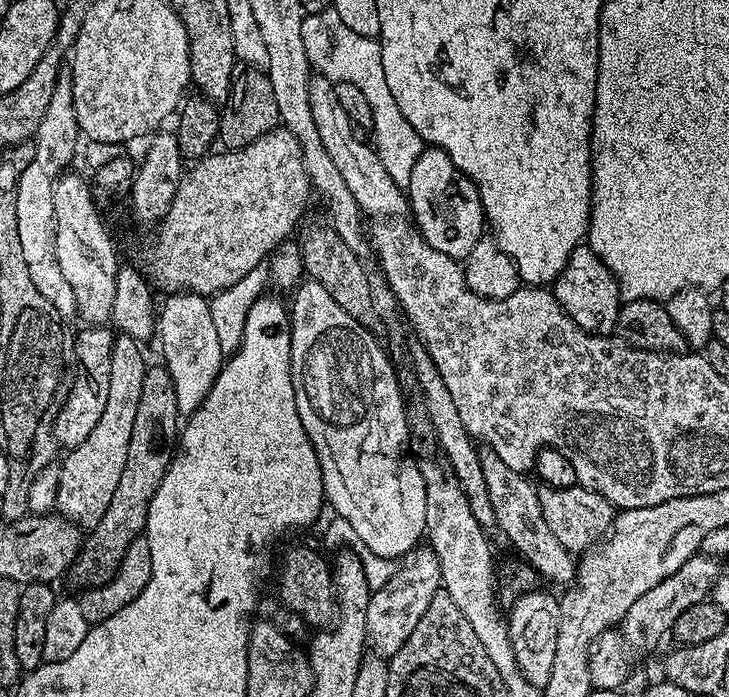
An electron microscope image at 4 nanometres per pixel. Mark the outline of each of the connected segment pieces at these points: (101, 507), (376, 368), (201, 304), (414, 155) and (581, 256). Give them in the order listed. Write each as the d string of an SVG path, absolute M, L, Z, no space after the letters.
M120 334L112 341L110 354L110 390L106 394L106 406L98 426L90 430L86 442L67 453L65 460L59 461L60 477L56 491L56 508L63 515L78 522L79 527L91 530L98 526L118 482L122 470L126 470L126 450L130 446L130 434L134 431L134 417L138 414L138 401L142 394L142 378L146 378L149 361L144 361L141 341L133 336Z
M305 279L295 289L296 297L290 300L290 323L292 326L292 381L296 391L296 405L298 406L298 418L302 418L302 426L318 454L318 462L322 470L322 482L324 483L324 499L327 507L337 516L341 516L350 522L354 537L364 543L363 551L372 553L380 558L395 561L407 555L417 547L426 536L426 486L420 473L420 465L414 459L410 451L410 433L408 430L408 412L404 408L404 396L400 393L400 384L396 381L396 372L384 353L384 348L375 340L373 329L362 326L334 298L330 298L329 292L318 282Z
M173 292L165 295L164 309L158 312L158 340L164 351L163 367L174 378L174 394L178 394L178 410L190 414L210 394L225 362L222 346L218 346L218 334L214 318L210 318L210 306L205 297L193 292Z
M328 8L321 13L305 15L302 22L302 46L306 46L309 65L319 75L325 76L333 84L353 84L362 90L368 103L368 111L372 114L370 140L374 151L382 162L386 174L395 184L407 186L410 182L410 170L414 170L414 162L424 152L424 139L402 118L402 110L394 102L394 94L390 94L390 86L386 86L386 70L382 70L382 50L379 39L354 34L342 18L338 18L338 10Z
M587 246L574 249L568 255L566 266L554 281L554 295L564 308L564 313L582 330L596 336L606 336L616 332L616 319L620 313L620 287L616 285L614 274L604 265L602 258Z

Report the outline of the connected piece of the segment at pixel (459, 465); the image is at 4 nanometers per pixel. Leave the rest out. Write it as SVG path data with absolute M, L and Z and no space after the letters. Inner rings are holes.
M419 338L413 339L413 344L408 348L408 356L412 359L412 372L416 375L421 390L424 391L422 407L427 412L432 428L436 432L439 451L442 456L444 452L443 459L447 467L462 486L462 494L466 494L466 502L470 502L470 510L474 518L486 530L491 529L496 519L494 518L494 506L490 506L490 494L486 490L486 478L482 474L481 449L474 443L466 426L462 426L462 418L458 418L458 408L454 406L454 398L450 398L450 390L446 390L446 384L442 382L427 348Z

